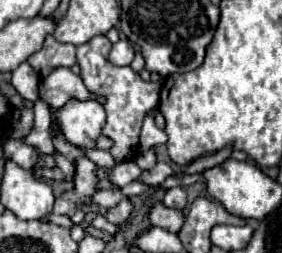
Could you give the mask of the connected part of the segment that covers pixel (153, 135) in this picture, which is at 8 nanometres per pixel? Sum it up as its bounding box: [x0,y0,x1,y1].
[138,112,168,152]

